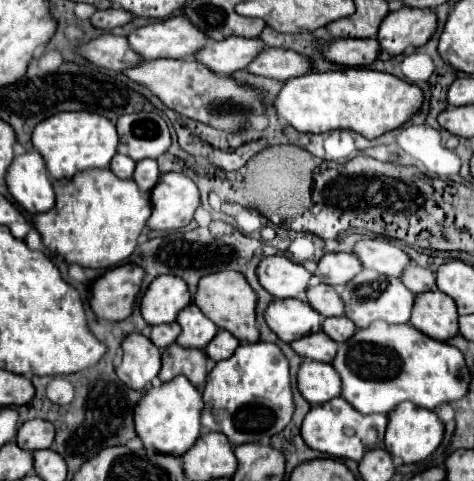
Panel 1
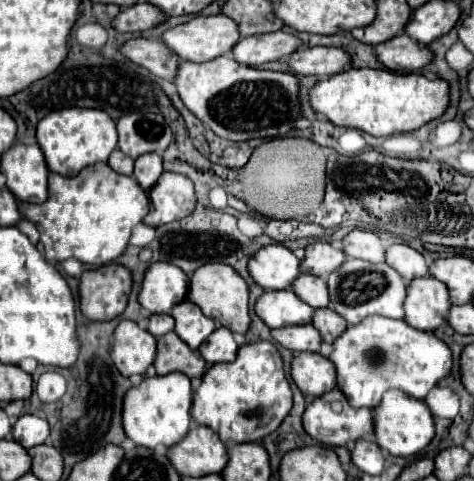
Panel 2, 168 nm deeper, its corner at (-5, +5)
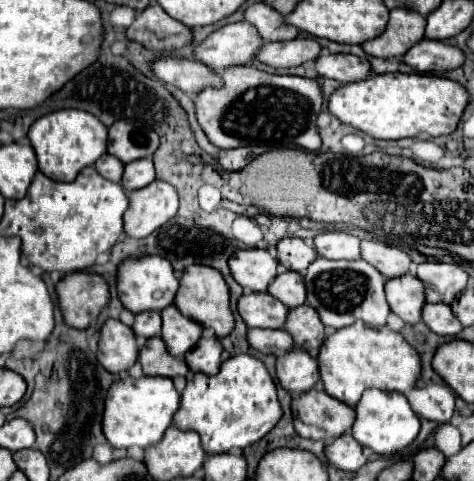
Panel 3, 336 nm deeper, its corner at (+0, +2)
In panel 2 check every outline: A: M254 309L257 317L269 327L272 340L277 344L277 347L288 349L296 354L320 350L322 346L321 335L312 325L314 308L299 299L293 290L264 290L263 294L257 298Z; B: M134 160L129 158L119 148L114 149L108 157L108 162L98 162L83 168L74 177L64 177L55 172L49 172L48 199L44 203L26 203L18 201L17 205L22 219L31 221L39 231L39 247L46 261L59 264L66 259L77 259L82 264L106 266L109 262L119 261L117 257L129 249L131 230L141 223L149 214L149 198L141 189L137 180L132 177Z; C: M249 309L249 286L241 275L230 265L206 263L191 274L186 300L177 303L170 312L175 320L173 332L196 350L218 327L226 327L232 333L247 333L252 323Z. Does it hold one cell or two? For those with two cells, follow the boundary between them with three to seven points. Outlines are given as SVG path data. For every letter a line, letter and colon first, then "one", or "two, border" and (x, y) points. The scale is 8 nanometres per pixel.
A: two, border (311, 324), (283, 326), (270, 330)
B: two, border (108, 162), (115, 171), (131, 176)
C: two, border (186, 300), (191, 300), (218, 326)

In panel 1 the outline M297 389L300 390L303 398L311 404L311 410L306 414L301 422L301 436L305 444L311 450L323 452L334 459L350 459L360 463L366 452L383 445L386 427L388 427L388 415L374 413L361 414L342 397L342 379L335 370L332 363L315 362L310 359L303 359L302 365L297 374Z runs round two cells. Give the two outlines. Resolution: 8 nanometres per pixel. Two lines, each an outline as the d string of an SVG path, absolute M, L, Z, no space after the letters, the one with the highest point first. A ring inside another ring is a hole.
M303 359L297 375L297 389L311 406L342 397L342 379L332 363Z
M344 397L311 406L301 422L301 436L311 450L323 452L334 459L350 459L360 463L366 452L383 445L388 415L374 413L361 414Z

